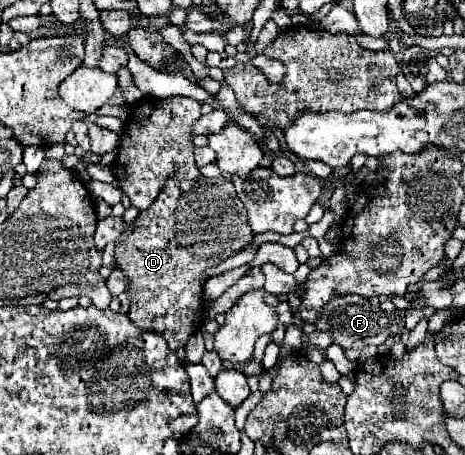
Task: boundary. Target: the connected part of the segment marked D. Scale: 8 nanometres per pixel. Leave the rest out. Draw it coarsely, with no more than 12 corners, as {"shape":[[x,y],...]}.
{"shape":[[224,178],[168,180],[118,240],[130,320],[178,350],[252,242]]}

